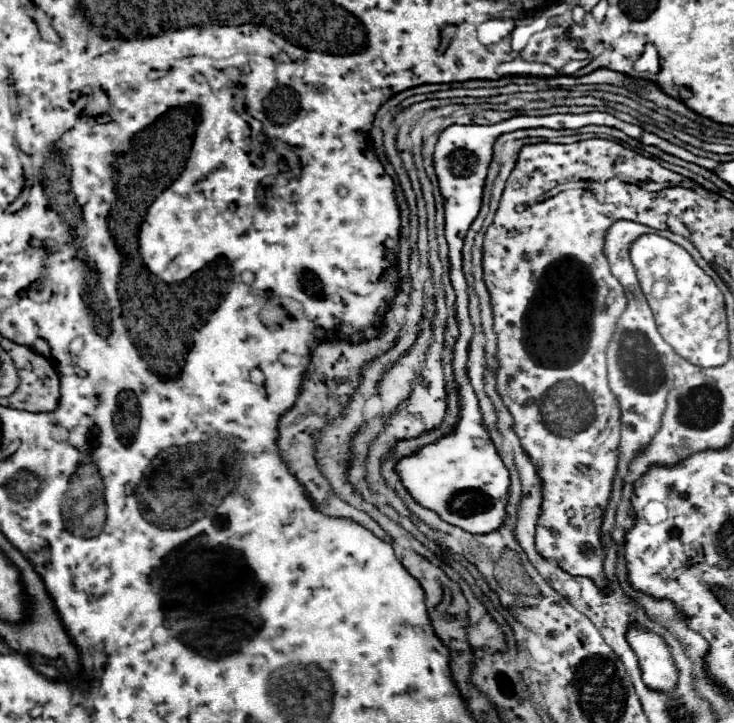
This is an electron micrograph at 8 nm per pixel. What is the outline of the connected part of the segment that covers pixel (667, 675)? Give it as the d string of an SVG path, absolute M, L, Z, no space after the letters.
M629 629L627 639L635 655L639 657L643 681L647 683L647 687L671 691L677 683L677 669L663 639L659 635L637 629Z

